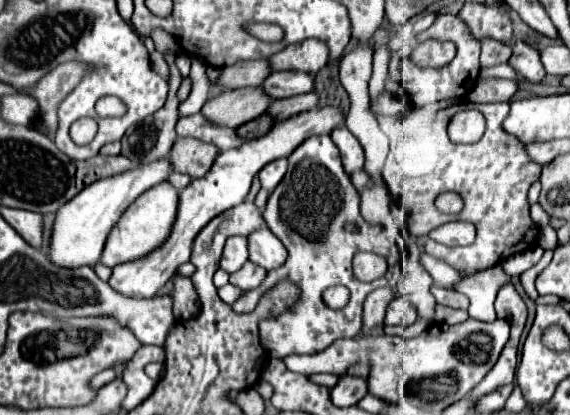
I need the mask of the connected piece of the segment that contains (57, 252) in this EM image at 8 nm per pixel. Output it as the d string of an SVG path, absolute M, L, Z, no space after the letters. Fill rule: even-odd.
M155 160L153 164L139 164L139 168L123 172L119 176L111 176L105 180L97 180L91 186L83 188L73 200L63 204L53 222L53 232L49 240L49 254L47 258L61 268L81 268L81 266L95 266L101 258L105 240L113 224L121 218L121 212L145 190L151 186L167 180L171 174L169 160Z

